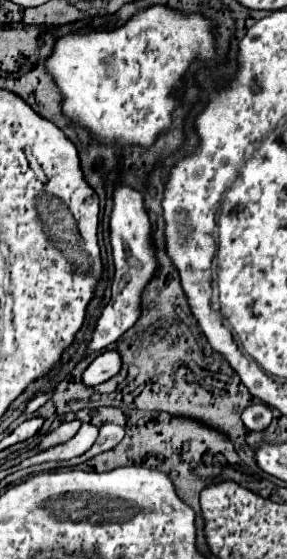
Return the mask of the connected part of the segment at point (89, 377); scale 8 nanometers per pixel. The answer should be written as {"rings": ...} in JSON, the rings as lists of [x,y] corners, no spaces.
{"rings":[[[105,351],[83,371],[81,381],[87,387],[95,387],[117,375],[119,369],[121,369],[121,357],[117,355],[117,351]]]}

